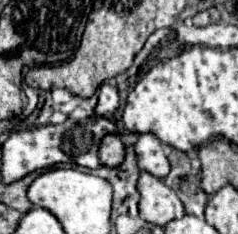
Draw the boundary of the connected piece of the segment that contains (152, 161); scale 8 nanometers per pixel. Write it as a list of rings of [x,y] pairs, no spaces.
[[[142,133],[138,137],[136,147],[136,157],[138,157],[138,167],[152,173],[154,177],[166,177],[170,171],[170,163],[162,151],[162,143],[156,135],[152,133]]]

